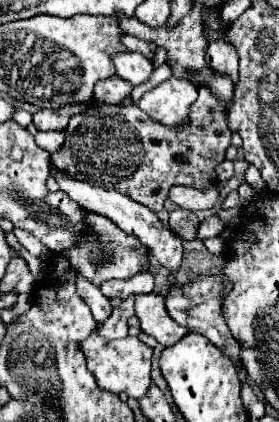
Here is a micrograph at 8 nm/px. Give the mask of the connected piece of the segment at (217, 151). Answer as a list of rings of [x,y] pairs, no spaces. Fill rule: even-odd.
[[[206,85],[198,87],[190,129],[164,129],[164,125],[150,121],[150,117],[132,103],[98,103],[92,109],[74,115],[64,133],[64,145],[50,155],[50,161],[58,171],[90,185],[114,189],[132,201],[146,205],[154,213],[164,209],[164,201],[176,185],[206,189],[216,183],[214,171],[226,159],[232,135],[226,125],[224,101],[220,101]]]

